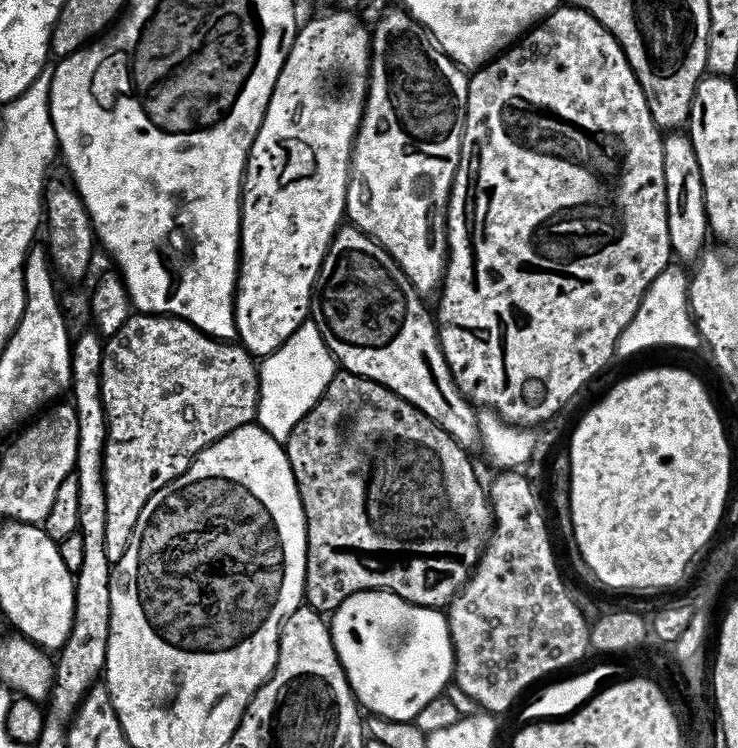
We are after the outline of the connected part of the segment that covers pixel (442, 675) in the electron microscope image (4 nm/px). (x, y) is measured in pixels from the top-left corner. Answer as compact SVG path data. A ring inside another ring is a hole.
M383 590L350 594L331 613L332 645L344 673L350 674L348 684L353 696L369 713L380 710L385 720L412 722L427 704L443 693L440 691L453 679L452 639L447 630L442 630L445 624L446 616L441 609L411 604L398 594ZM383 608L396 613L387 616L380 612ZM392 628L404 636L401 668L396 665L395 650L387 644Z

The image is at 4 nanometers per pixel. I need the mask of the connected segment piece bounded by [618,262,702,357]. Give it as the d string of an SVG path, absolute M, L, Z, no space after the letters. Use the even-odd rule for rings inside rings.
M670 262L650 282L634 318L628 324L628 331L620 335L619 355L632 356L635 352L644 352L647 348L696 348L701 347L700 334L692 318L688 303L689 277L684 276L685 269L679 263Z

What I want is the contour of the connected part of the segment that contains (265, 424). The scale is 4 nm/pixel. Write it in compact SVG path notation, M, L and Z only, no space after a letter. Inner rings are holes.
M306 322L278 350L263 357L258 364L258 423L272 437L281 442L287 441L288 435L298 426L298 422L322 398L322 394L330 386L332 379L338 375L338 365L332 351L320 332L319 323Z

